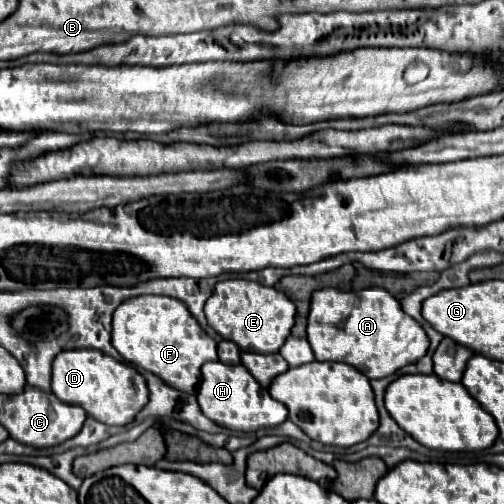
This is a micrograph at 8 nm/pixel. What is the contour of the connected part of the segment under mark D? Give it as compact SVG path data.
M65 350L53 360L51 392L61 402L81 406L89 416L107 426L127 426L135 420L137 412L149 402L145 378L129 364L119 362L97 350Z

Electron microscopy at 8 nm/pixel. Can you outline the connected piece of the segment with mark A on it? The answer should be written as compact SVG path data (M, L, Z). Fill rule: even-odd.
M337 288L315 290L307 340L315 352L315 360L345 362L369 380L391 376L395 370L423 358L429 348L429 338L419 322L409 318L399 302L383 288L365 288L359 292L343 292Z

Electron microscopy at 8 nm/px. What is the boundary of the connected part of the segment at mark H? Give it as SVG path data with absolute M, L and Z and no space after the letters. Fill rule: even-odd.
M205 362L201 366L201 384L197 390L197 400L199 400L203 414L209 420L221 424L227 430L235 430L235 432L255 432L259 428L273 428L273 426L279 426L281 422L287 420L287 406L273 400L263 386L257 386L257 380L241 364L227 366L223 362Z

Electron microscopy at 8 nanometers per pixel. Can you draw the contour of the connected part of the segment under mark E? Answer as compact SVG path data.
M221 280L205 302L209 326L247 352L277 352L295 324L295 304L279 290L251 280Z

